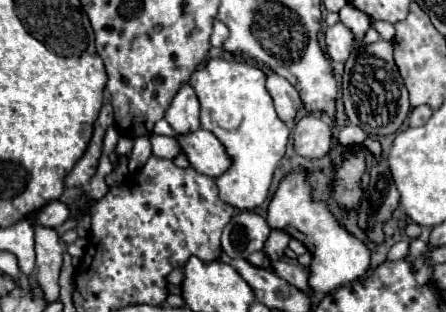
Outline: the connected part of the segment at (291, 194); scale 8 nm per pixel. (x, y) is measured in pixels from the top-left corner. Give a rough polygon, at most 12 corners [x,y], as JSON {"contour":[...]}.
{"contour":[[292,169],[266,223],[312,253],[308,283],[330,293],[360,279],[370,249]]}

